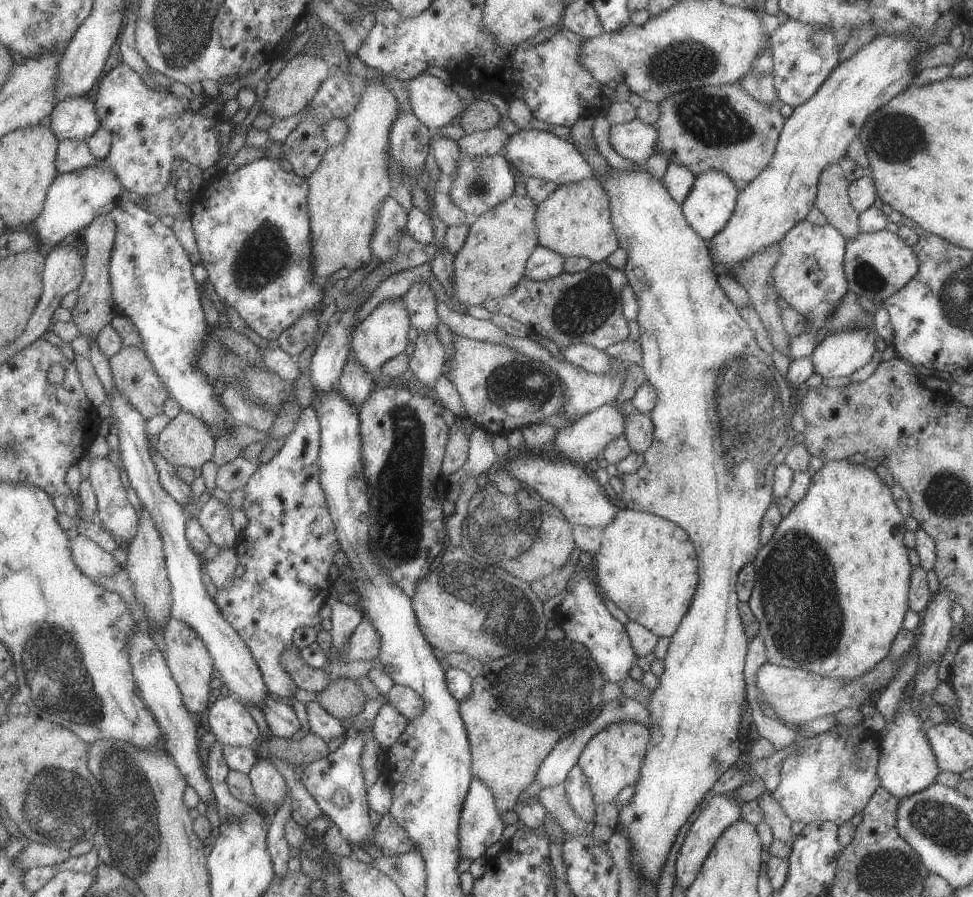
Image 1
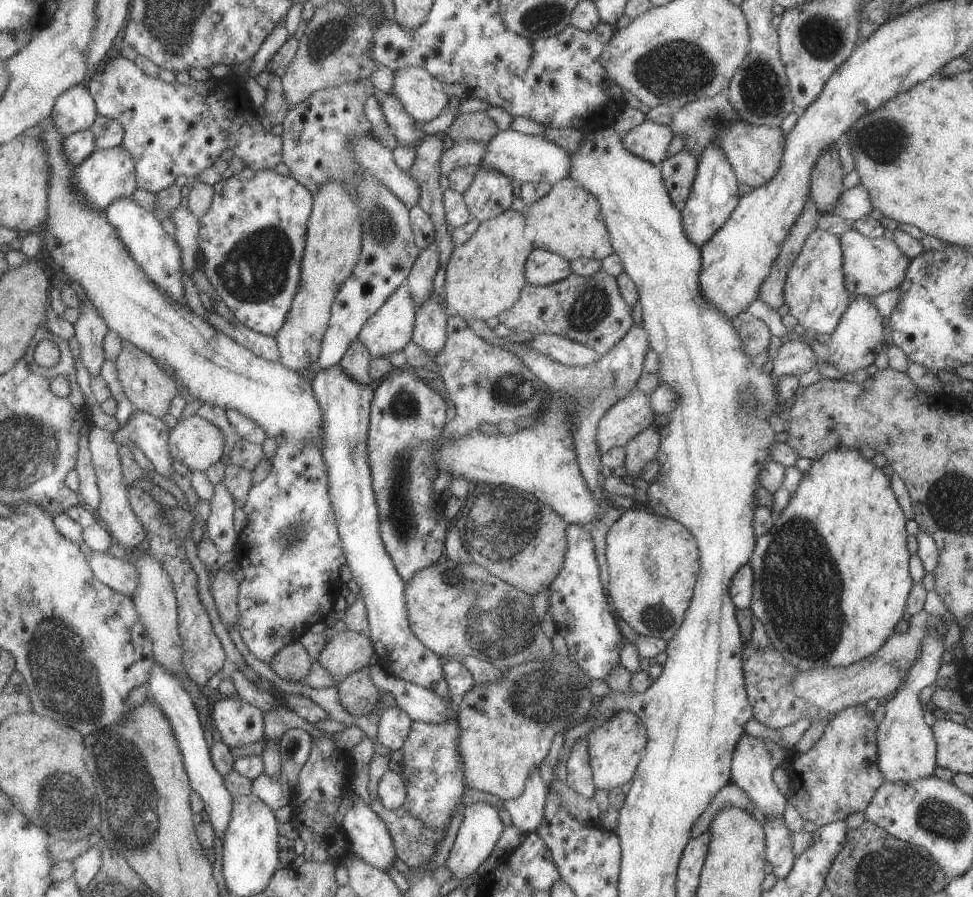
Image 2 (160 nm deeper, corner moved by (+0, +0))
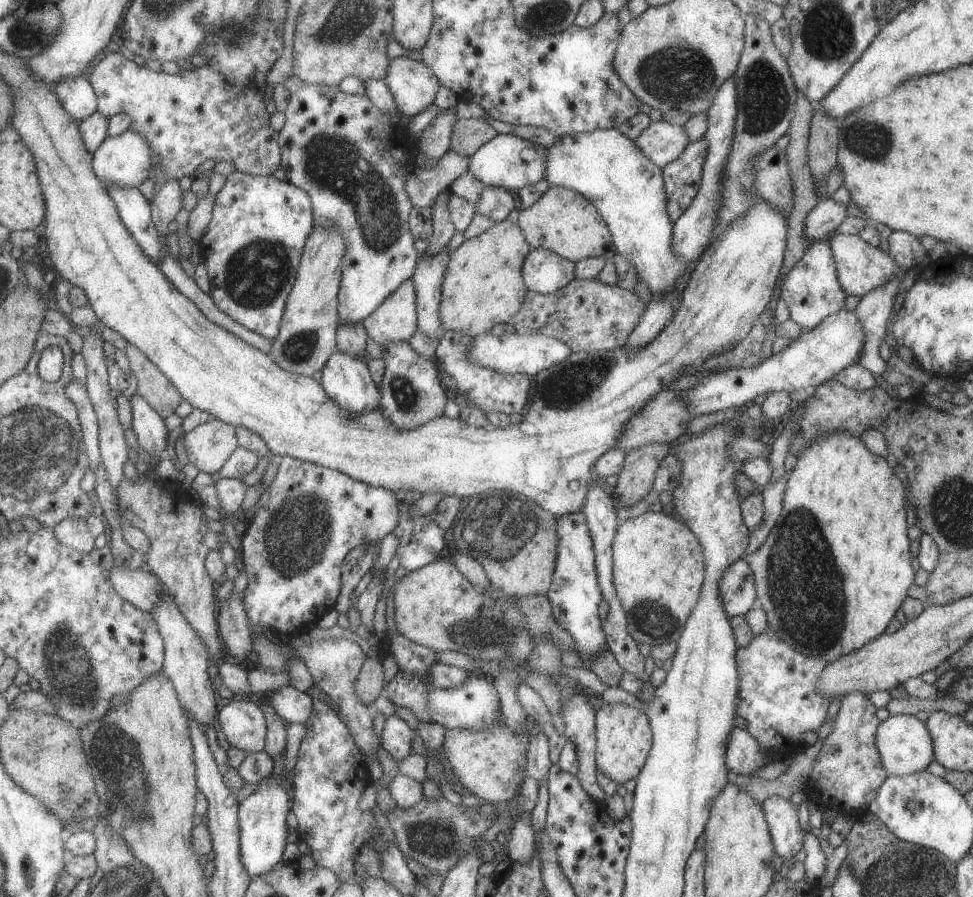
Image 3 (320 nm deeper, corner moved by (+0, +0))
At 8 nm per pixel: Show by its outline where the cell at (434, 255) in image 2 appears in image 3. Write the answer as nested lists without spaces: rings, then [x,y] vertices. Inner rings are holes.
[[[450,189],[444,191],[432,207],[434,211],[434,234],[429,249],[422,256],[435,256],[447,250],[449,242],[457,234],[457,228],[451,218],[449,202],[451,201],[452,192]]]

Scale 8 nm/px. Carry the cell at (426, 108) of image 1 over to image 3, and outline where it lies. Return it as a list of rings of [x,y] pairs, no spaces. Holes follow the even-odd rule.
[[[407,56],[392,60],[386,84],[391,88],[400,112],[409,118],[433,104],[442,86],[429,66]]]

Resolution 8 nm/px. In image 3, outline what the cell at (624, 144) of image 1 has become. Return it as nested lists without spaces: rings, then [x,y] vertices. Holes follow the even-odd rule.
[[[659,120],[643,128],[634,144],[648,160],[662,170],[665,164],[679,158],[683,148],[690,142],[683,127]]]

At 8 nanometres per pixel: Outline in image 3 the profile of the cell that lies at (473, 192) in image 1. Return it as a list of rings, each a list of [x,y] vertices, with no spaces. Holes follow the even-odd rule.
[[[483,186],[479,200],[475,204],[476,213],[495,222],[506,220],[507,214],[513,210],[513,196],[509,190],[499,186]]]

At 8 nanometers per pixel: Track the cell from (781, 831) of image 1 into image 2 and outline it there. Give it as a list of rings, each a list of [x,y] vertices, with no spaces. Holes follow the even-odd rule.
[[[743,733],[736,742],[730,760],[730,780],[745,792],[751,806],[758,808],[765,818],[781,817],[786,795],[781,794],[777,786],[771,781],[771,771],[774,769],[769,750],[759,737],[751,737]]]

